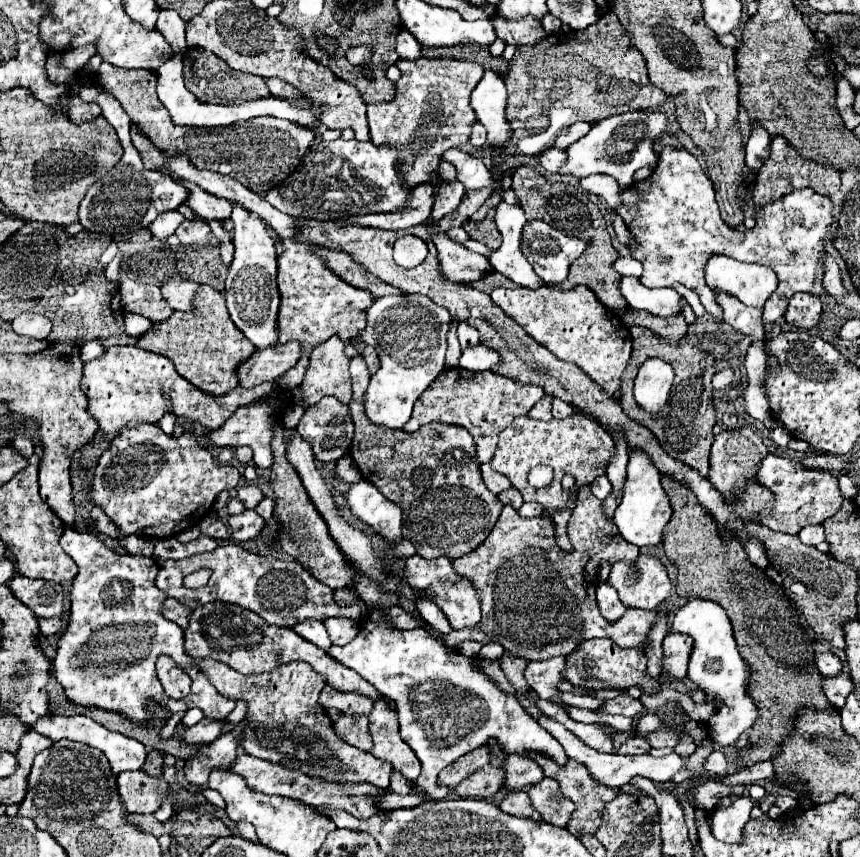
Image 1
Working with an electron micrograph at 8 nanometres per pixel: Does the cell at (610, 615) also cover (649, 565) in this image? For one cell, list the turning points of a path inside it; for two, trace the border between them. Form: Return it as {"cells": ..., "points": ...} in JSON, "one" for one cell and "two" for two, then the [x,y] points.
{"cells":"two","points":[[607,582],[610,583],[611,587],[615,588],[615,591],[618,591],[619,599],[622,600],[622,602],[627,607],[629,607],[630,611]]}

